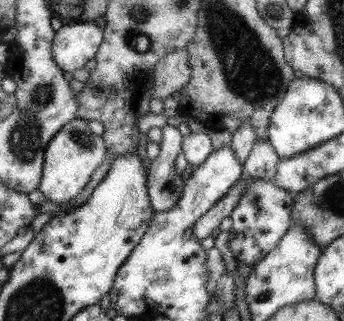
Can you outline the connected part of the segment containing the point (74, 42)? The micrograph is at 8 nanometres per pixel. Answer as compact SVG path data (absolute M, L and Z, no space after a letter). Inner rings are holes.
M92 22L65 24L52 42L52 57L65 72L75 72L95 58L103 29Z

